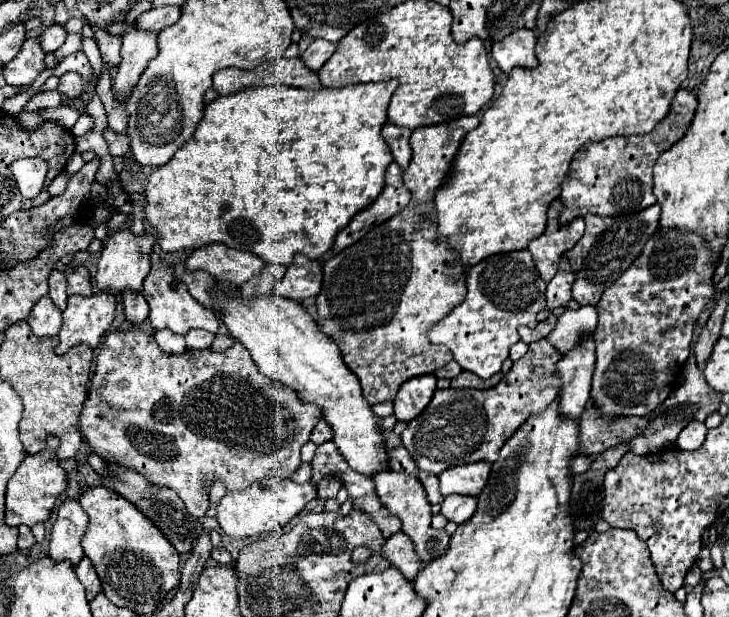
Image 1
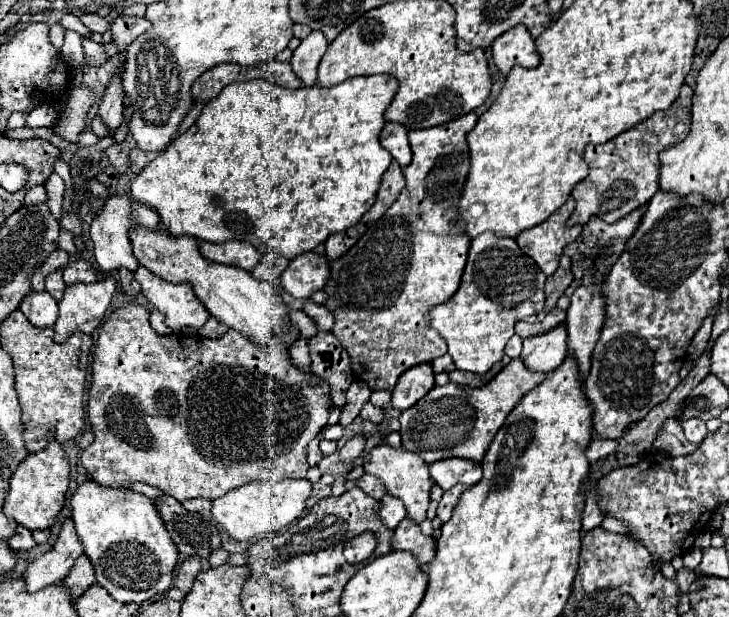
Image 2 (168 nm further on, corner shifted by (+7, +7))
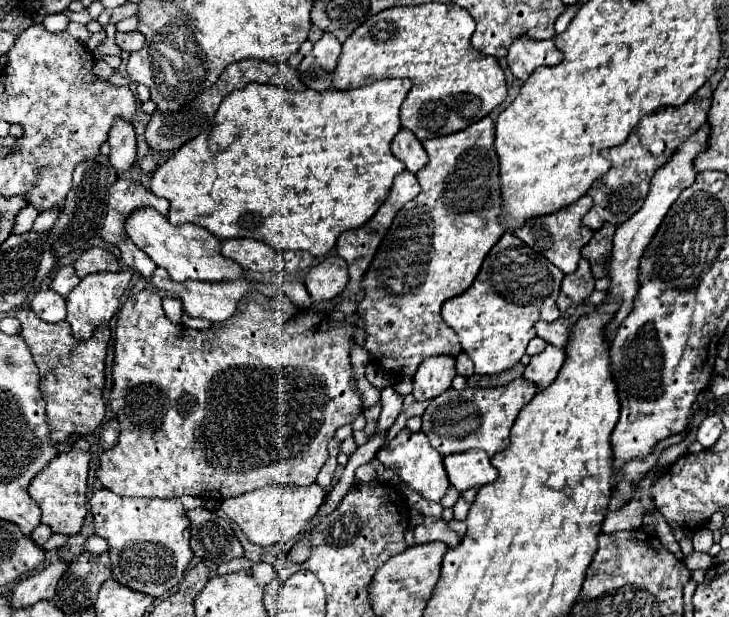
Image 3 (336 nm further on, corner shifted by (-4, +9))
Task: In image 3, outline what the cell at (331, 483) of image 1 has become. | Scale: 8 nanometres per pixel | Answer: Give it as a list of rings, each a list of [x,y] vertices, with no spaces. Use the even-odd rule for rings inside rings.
[[[386,386],[386,388],[382,388],[380,404],[382,404],[382,414],[380,414],[378,422],[376,422],[374,436],[386,432],[386,430],[394,424],[396,416],[398,416],[400,410],[402,410],[402,396],[400,396],[392,386]]]

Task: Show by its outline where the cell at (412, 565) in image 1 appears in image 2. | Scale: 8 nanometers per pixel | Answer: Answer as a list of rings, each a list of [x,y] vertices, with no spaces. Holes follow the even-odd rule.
[[[411,518],[399,522],[391,542],[395,550],[409,550],[419,564],[429,562],[437,550],[437,540],[433,536],[425,536]]]

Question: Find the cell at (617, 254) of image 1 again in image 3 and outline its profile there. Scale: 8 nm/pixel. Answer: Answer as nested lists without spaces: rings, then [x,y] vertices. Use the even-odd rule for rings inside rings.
[[[604,224],[600,230],[594,232],[592,240],[582,248],[582,256],[590,260],[594,278],[606,276],[606,264],[608,264],[608,252],[612,250],[612,236],[616,226]]]

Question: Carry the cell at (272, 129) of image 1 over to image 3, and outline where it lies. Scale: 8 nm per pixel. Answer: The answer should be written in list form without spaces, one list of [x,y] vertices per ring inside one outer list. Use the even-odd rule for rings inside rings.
[[[384,78],[384,80],[376,80],[372,84],[366,84],[362,88],[354,88],[354,90],[324,90],[324,92],[316,92],[316,90],[304,90],[304,92],[292,92],[292,90],[282,90],[276,88],[272,84],[248,84],[242,90],[232,92],[230,96],[226,96],[214,116],[214,126],[210,128],[210,132],[206,136],[196,136],[192,140],[188,140],[182,148],[178,148],[154,174],[150,180],[150,190],[160,196],[170,200],[170,214],[168,220],[174,226],[180,226],[184,222],[192,222],[198,224],[206,230],[210,230],[214,236],[228,240],[228,238],[252,238],[252,240],[260,240],[270,244],[276,252],[284,252],[284,250],[304,250],[310,252],[312,256],[324,256],[332,250],[332,246],[336,244],[336,238],[352,228],[360,228],[366,220],[370,220],[374,216],[374,212],[386,202],[388,192],[392,188],[392,180],[396,174],[400,174],[404,170],[404,164],[390,152],[390,142],[396,136],[396,132],[400,130],[400,120],[398,120],[398,112],[400,106],[406,98],[406,94],[412,88],[412,80],[400,80],[400,78]]]

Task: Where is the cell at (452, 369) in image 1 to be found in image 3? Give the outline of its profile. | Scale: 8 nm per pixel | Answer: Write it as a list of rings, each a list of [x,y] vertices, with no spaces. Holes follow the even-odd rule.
[[[460,352],[460,354],[456,356],[456,372],[458,372],[460,376],[464,376],[464,378],[468,378],[468,376],[474,374],[472,360],[468,360],[468,356],[466,356],[464,352]]]

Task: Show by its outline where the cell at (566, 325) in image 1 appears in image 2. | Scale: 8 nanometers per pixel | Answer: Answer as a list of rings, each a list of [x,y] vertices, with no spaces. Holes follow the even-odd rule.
[[[557,326],[547,334],[539,334],[523,340],[521,360],[533,372],[551,372],[561,366],[567,356],[567,330]]]

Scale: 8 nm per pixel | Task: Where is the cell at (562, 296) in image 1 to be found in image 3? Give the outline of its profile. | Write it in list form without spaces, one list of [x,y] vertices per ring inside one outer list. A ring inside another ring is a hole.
[[[586,258],[580,260],[576,272],[566,274],[562,280],[560,296],[558,296],[558,308],[564,314],[570,306],[582,304],[594,290],[594,276],[590,272],[590,264]]]

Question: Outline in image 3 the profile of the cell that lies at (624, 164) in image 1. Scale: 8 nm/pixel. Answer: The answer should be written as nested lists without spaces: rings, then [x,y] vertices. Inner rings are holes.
[[[704,84],[686,104],[674,108],[660,108],[648,116],[644,116],[638,126],[630,132],[624,144],[602,150],[600,154],[612,162],[612,168],[592,184],[588,194],[594,200],[594,206],[588,210],[588,214],[582,218],[582,224],[590,230],[600,228],[604,222],[612,222],[620,226],[624,220],[634,216],[640,206],[644,204],[644,198],[650,188],[650,180],[654,178],[656,170],[672,158],[672,154],[678,150],[682,142],[686,142],[694,132],[702,128],[708,116],[710,108],[710,98],[712,98],[712,88],[710,84]]]

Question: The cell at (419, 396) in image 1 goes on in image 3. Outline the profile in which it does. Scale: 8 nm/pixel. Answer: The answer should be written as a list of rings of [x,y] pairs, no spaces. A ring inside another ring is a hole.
[[[432,356],[426,358],[416,376],[414,376],[414,388],[412,388],[412,396],[418,402],[424,400],[432,400],[438,394],[442,394],[444,390],[450,388],[452,378],[456,376],[454,370],[454,356]]]

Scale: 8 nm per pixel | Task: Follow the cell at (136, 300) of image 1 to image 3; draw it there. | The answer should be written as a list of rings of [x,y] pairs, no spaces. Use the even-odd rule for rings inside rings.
[[[124,240],[118,244],[120,252],[122,252],[122,262],[126,266],[130,266],[132,270],[136,270],[140,276],[150,278],[152,272],[156,270],[156,264],[148,258],[146,252],[142,252],[136,244],[132,244],[132,240]]]

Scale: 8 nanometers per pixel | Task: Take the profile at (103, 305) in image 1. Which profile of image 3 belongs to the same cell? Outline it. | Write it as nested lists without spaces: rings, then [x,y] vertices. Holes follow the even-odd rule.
[[[122,270],[122,272],[98,272],[98,274],[90,274],[84,276],[78,286],[68,294],[66,302],[68,302],[68,316],[66,322],[72,328],[72,336],[78,340],[86,340],[88,336],[94,334],[96,326],[106,324],[112,320],[112,316],[116,314],[116,310],[120,308],[120,298],[124,294],[124,290],[128,288],[132,278],[130,270]]]

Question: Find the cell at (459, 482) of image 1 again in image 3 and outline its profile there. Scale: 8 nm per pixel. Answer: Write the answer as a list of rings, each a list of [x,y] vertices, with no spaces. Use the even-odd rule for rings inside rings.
[[[480,450],[444,456],[444,468],[448,472],[450,484],[458,492],[464,492],[468,488],[482,488],[484,484],[494,482],[498,476],[496,468],[490,464],[488,454]]]

